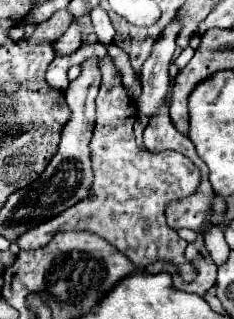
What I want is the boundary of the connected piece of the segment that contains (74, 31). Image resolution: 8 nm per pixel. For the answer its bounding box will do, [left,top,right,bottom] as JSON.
[52,23,82,57]

